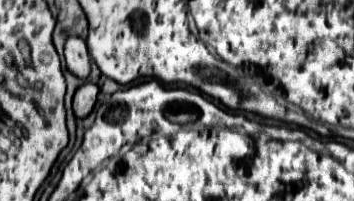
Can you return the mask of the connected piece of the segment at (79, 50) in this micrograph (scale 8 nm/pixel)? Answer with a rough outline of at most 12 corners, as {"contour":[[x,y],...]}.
{"contour":[[70,35],[64,57],[70,73],[90,75],[90,55],[84,39]]}

